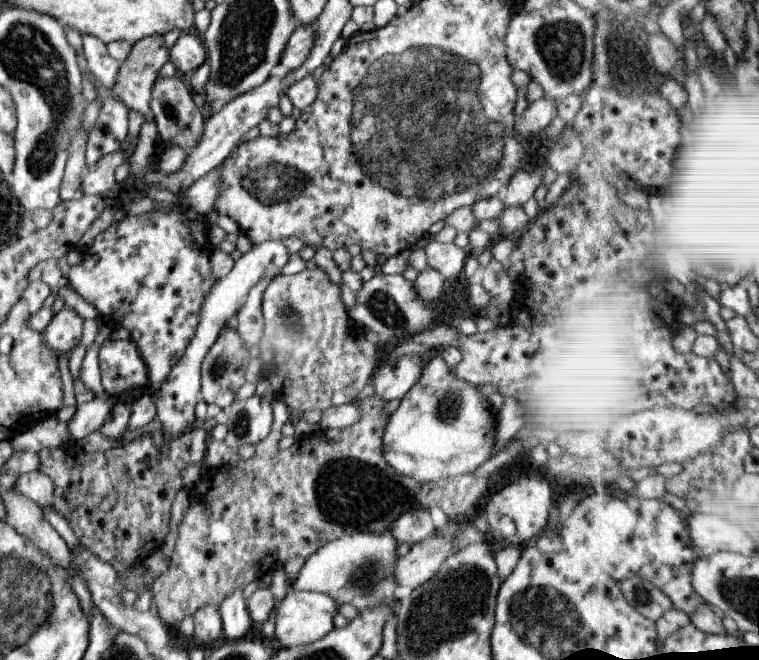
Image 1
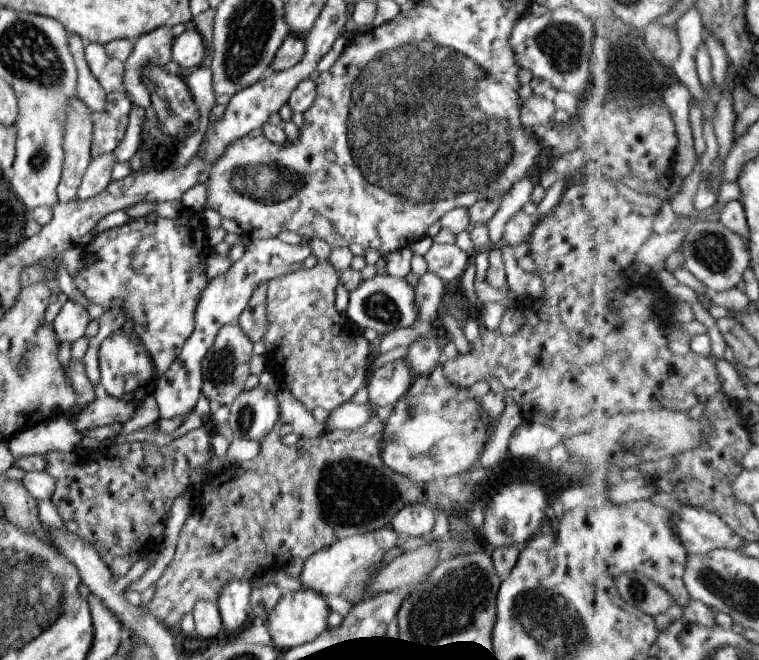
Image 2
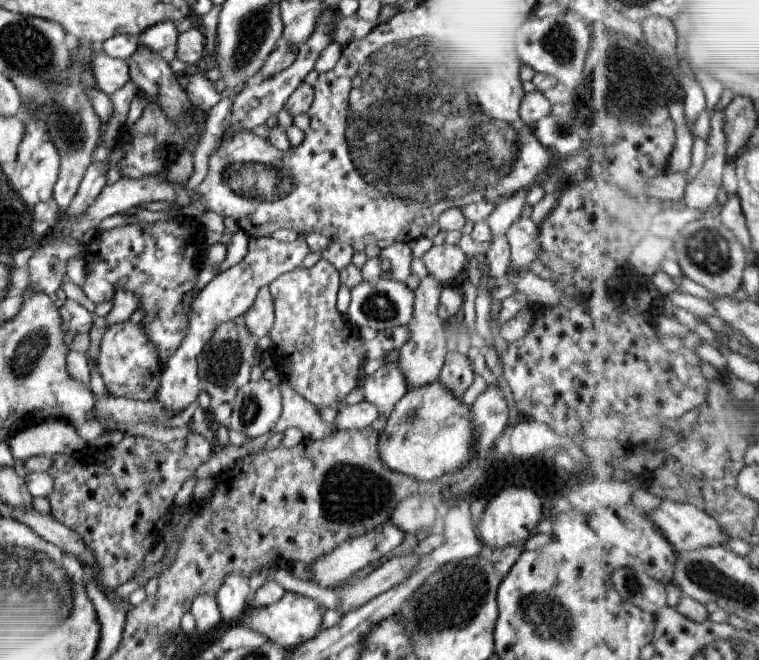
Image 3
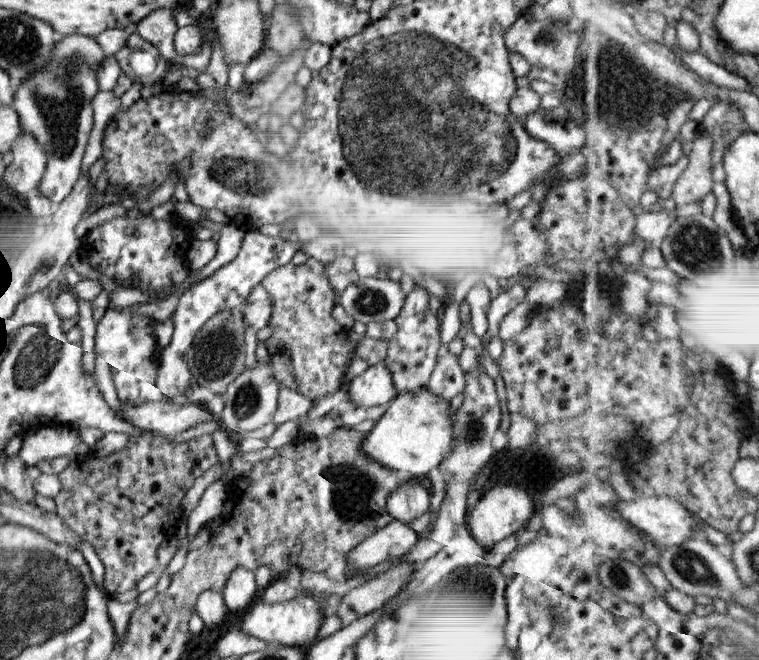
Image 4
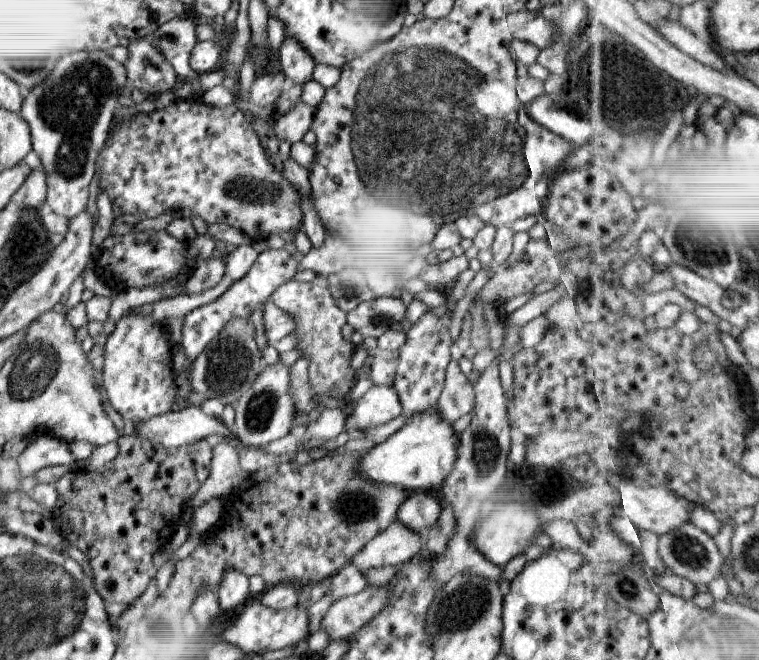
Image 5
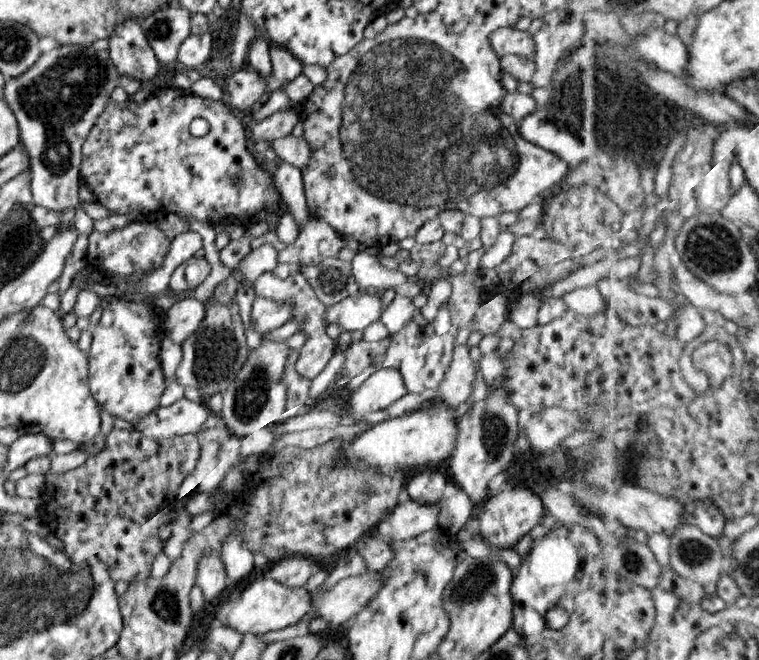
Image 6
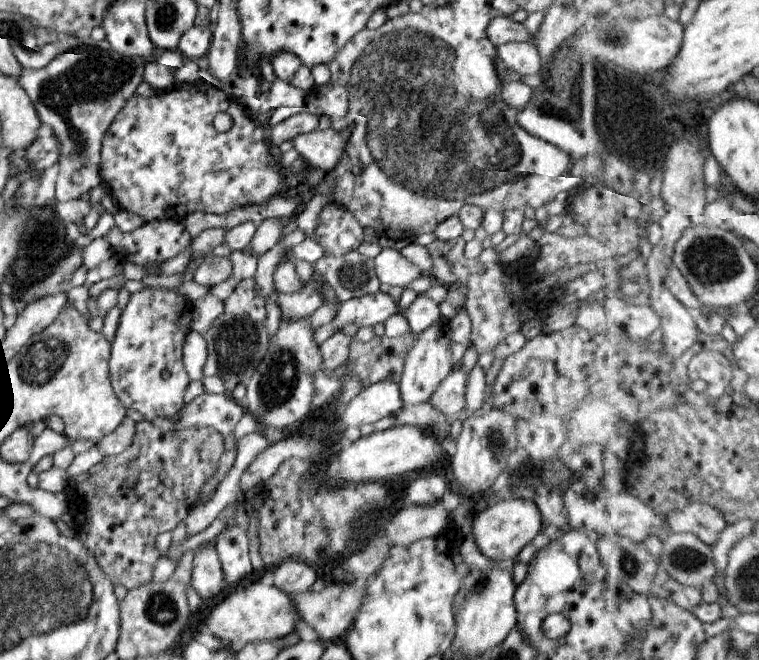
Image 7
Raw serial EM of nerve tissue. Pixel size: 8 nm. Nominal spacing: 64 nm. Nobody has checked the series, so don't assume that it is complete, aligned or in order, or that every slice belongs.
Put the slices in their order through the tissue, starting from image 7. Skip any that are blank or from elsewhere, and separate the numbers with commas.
7, 6, 5, 4, 3, 2, 1

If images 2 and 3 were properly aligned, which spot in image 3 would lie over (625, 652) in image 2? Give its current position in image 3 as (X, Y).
(625, 652)

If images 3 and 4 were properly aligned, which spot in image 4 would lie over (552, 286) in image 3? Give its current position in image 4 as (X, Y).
(544, 283)

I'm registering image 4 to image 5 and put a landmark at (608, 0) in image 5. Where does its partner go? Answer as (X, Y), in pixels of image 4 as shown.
(603, 9)

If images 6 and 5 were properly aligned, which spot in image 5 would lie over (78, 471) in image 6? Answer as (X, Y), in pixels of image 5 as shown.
(92, 477)

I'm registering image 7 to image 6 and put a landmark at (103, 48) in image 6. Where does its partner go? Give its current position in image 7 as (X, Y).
(103, 39)

